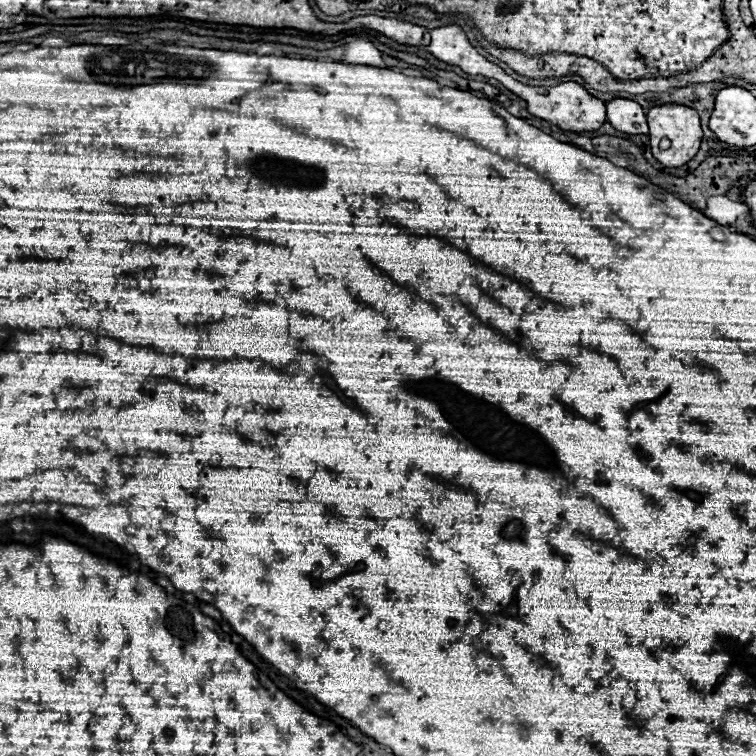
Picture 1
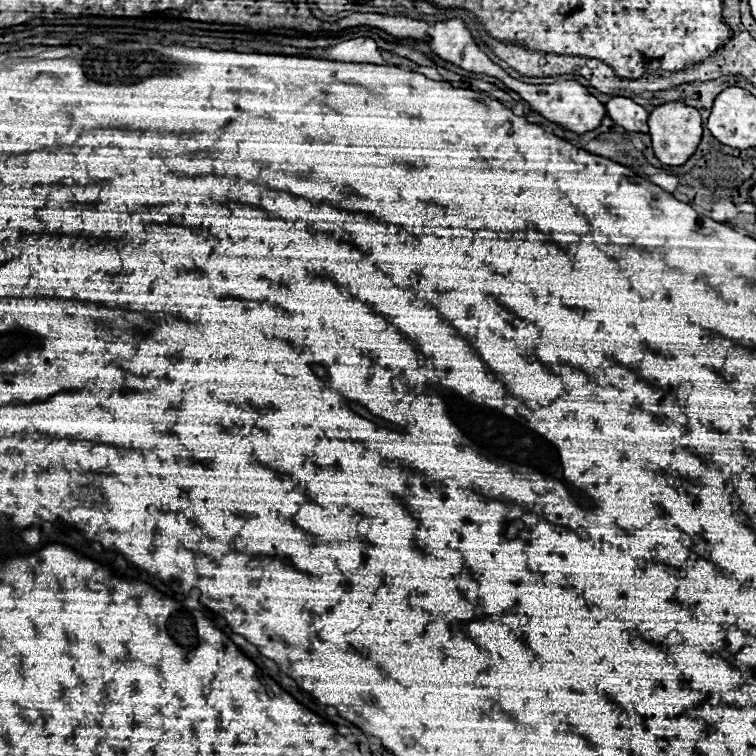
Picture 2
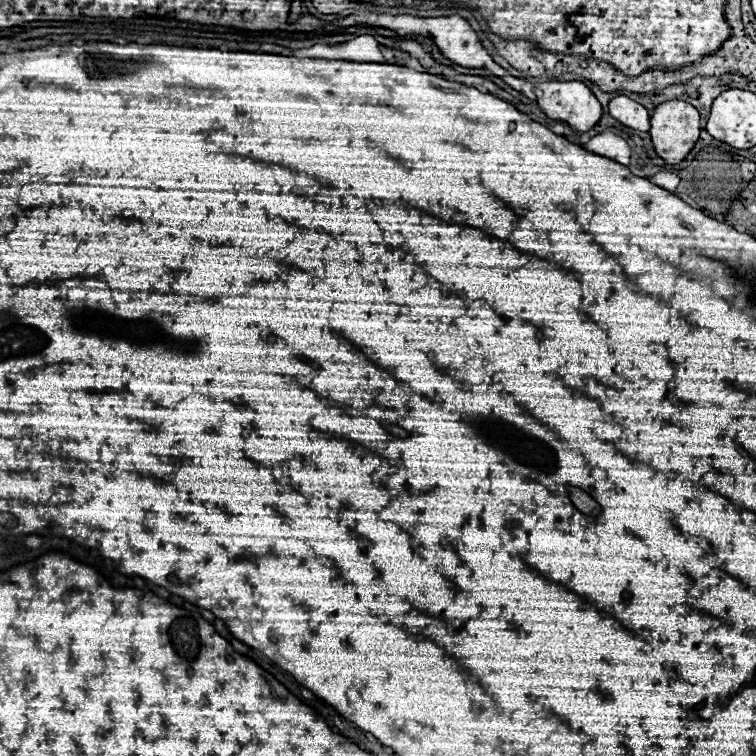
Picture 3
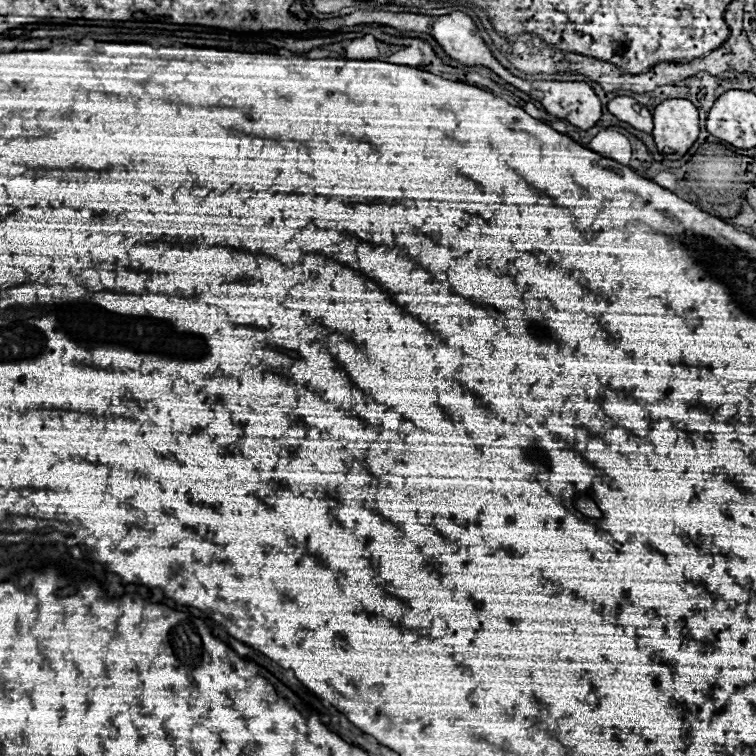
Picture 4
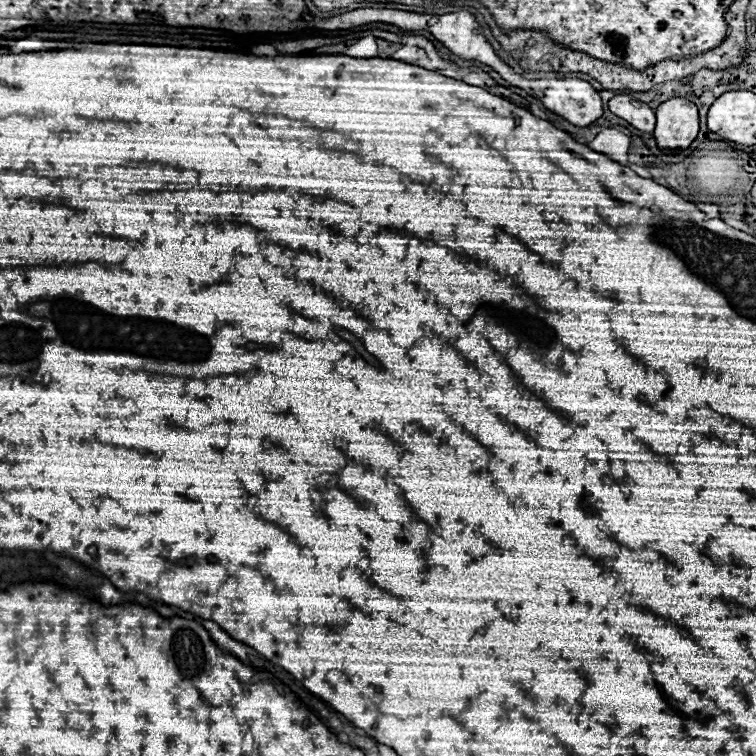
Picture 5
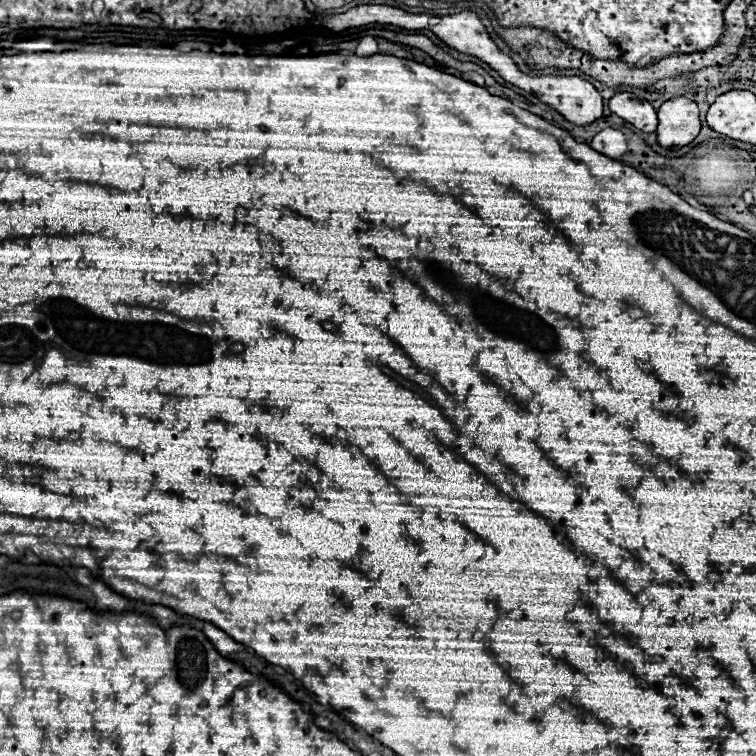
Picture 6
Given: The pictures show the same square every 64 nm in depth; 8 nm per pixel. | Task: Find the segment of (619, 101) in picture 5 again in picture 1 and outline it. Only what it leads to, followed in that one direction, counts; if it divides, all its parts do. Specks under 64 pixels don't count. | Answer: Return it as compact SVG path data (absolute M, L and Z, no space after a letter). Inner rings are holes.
M614 98L606 102L608 122L626 134L648 134L646 112L634 102L626 98Z

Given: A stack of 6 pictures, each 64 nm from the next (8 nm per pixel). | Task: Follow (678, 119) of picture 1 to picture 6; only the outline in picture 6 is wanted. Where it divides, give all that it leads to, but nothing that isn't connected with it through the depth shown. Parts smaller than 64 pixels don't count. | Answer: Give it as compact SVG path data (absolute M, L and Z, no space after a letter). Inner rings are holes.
M678 96L658 108L658 142L664 148L686 146L700 132L698 104L690 98Z

